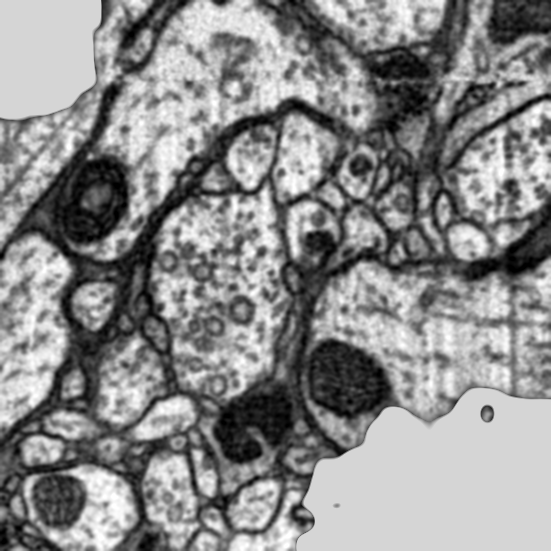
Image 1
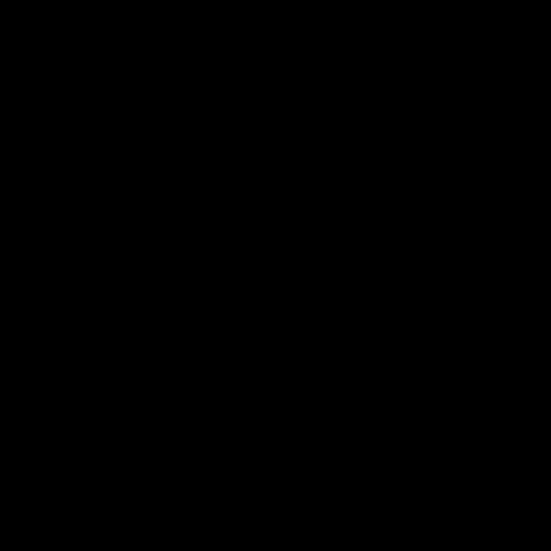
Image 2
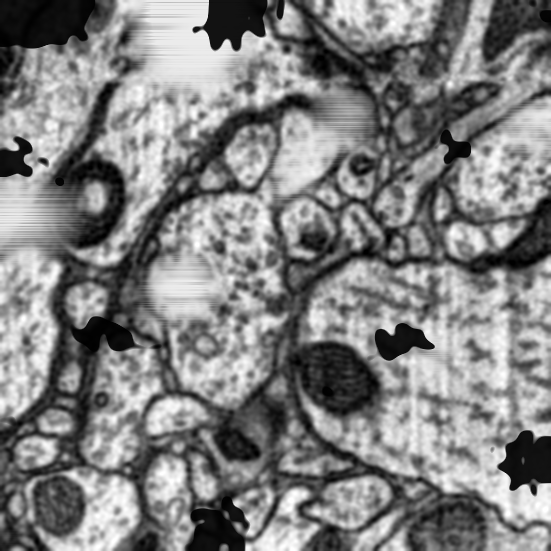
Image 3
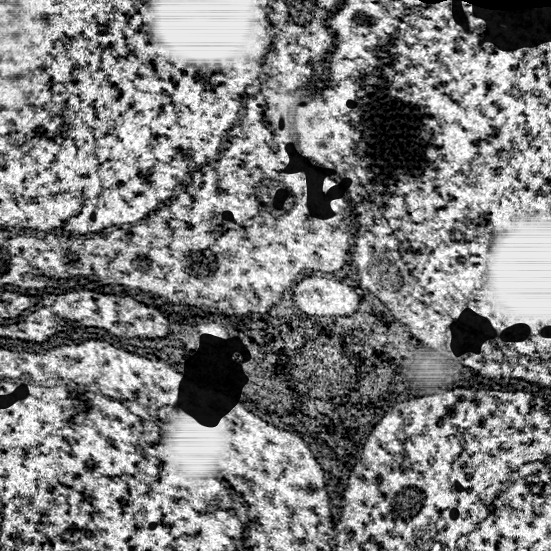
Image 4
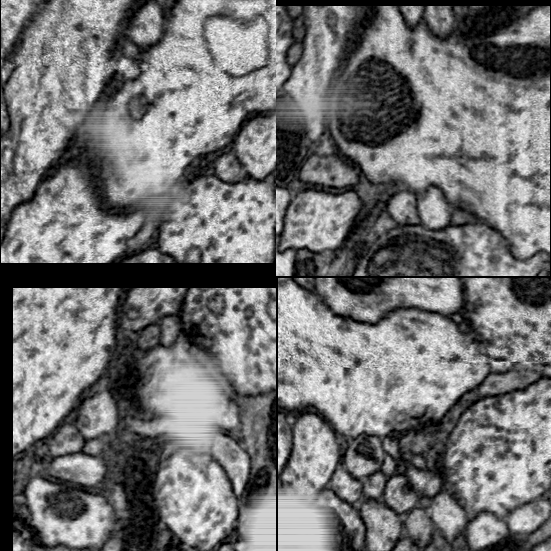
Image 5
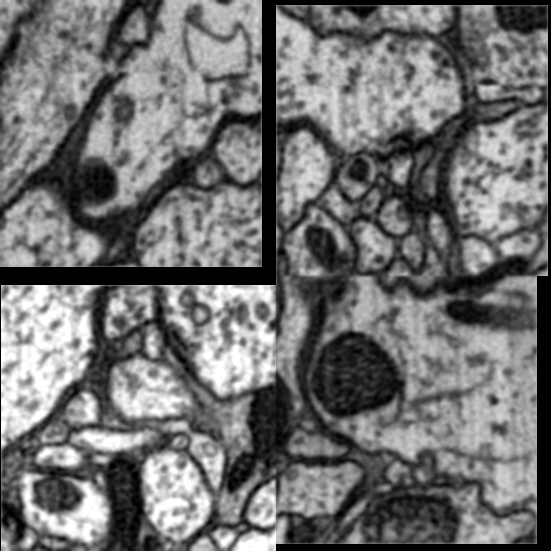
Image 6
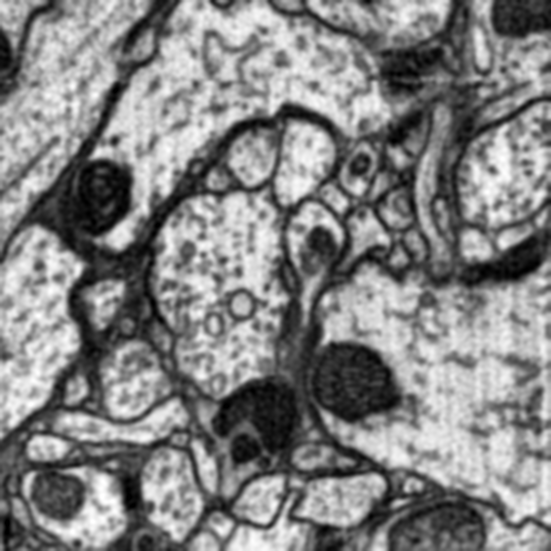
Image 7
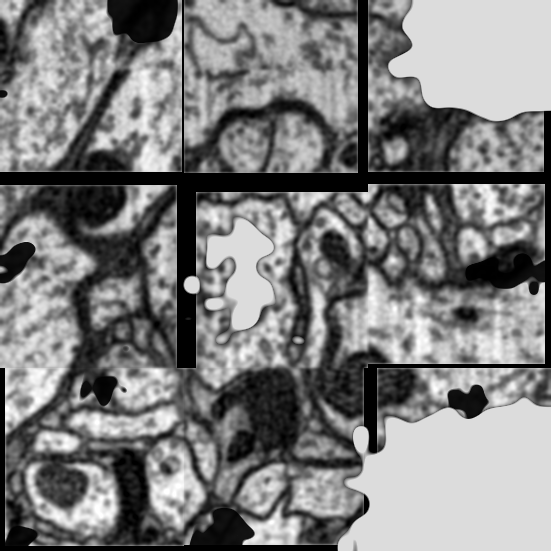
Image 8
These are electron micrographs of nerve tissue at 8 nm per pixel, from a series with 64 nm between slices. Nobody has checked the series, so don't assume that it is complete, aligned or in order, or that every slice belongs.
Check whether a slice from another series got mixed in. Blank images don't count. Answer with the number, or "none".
4

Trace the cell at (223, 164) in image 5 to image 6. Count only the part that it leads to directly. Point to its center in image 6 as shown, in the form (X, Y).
(208, 173)

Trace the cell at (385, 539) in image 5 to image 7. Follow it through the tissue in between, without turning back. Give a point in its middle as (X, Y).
(368, 238)

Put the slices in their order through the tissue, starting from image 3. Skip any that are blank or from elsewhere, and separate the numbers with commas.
3, 1, 7, 8, 6, 5

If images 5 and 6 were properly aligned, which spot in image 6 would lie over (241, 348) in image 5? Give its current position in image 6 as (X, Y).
(226, 352)

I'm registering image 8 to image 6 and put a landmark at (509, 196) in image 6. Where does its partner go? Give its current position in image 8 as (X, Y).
(506, 188)

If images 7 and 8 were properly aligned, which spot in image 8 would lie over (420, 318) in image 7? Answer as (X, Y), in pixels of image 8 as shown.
(414, 314)

